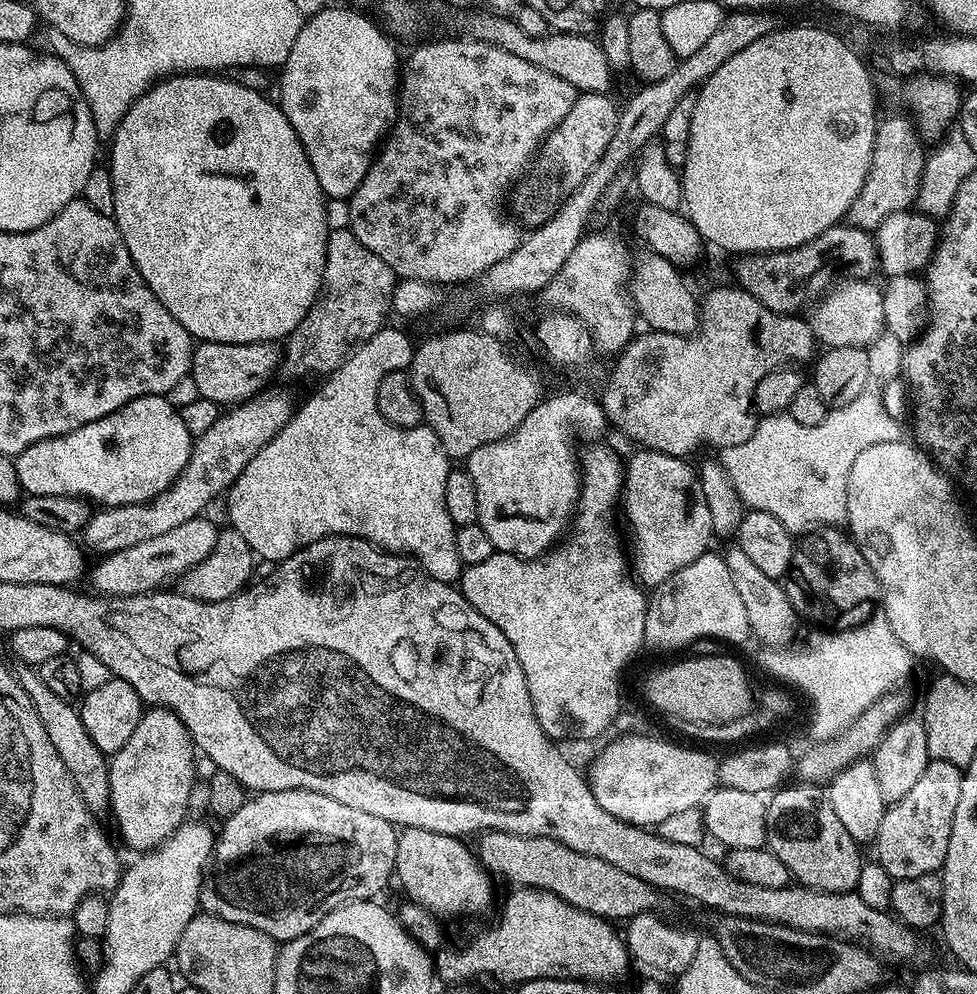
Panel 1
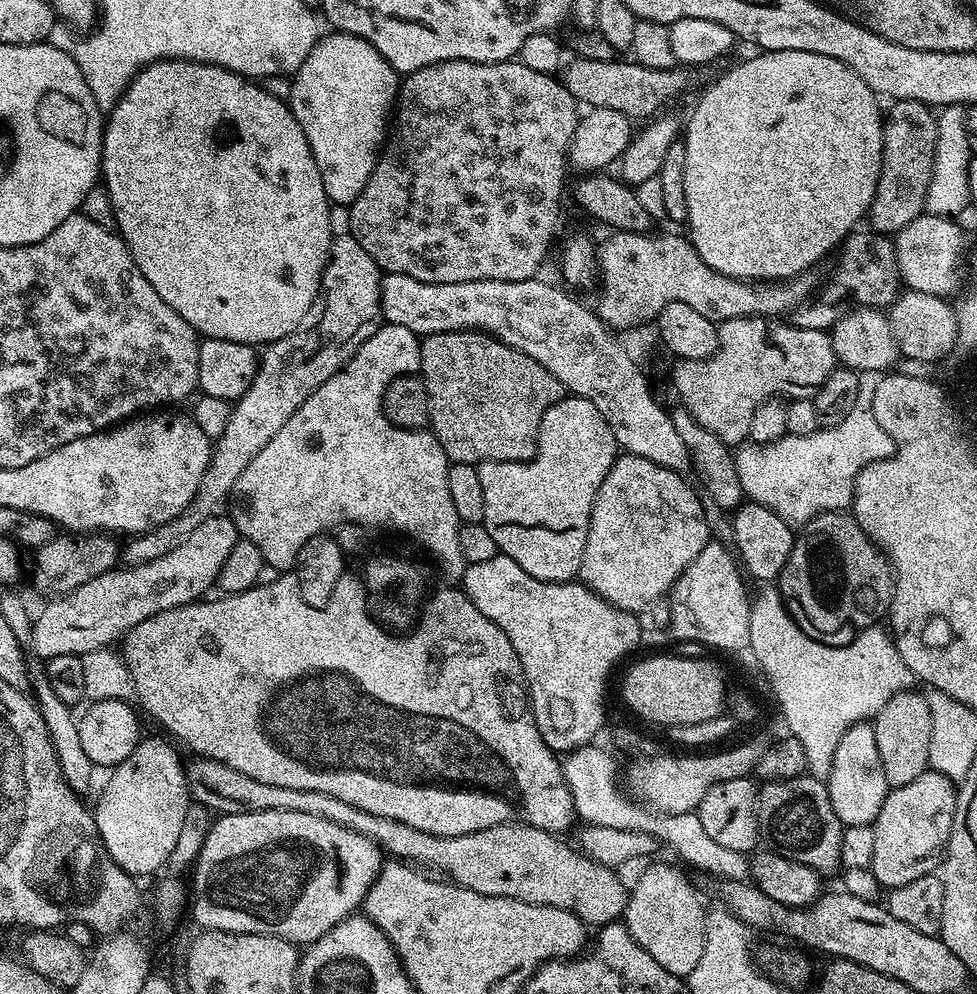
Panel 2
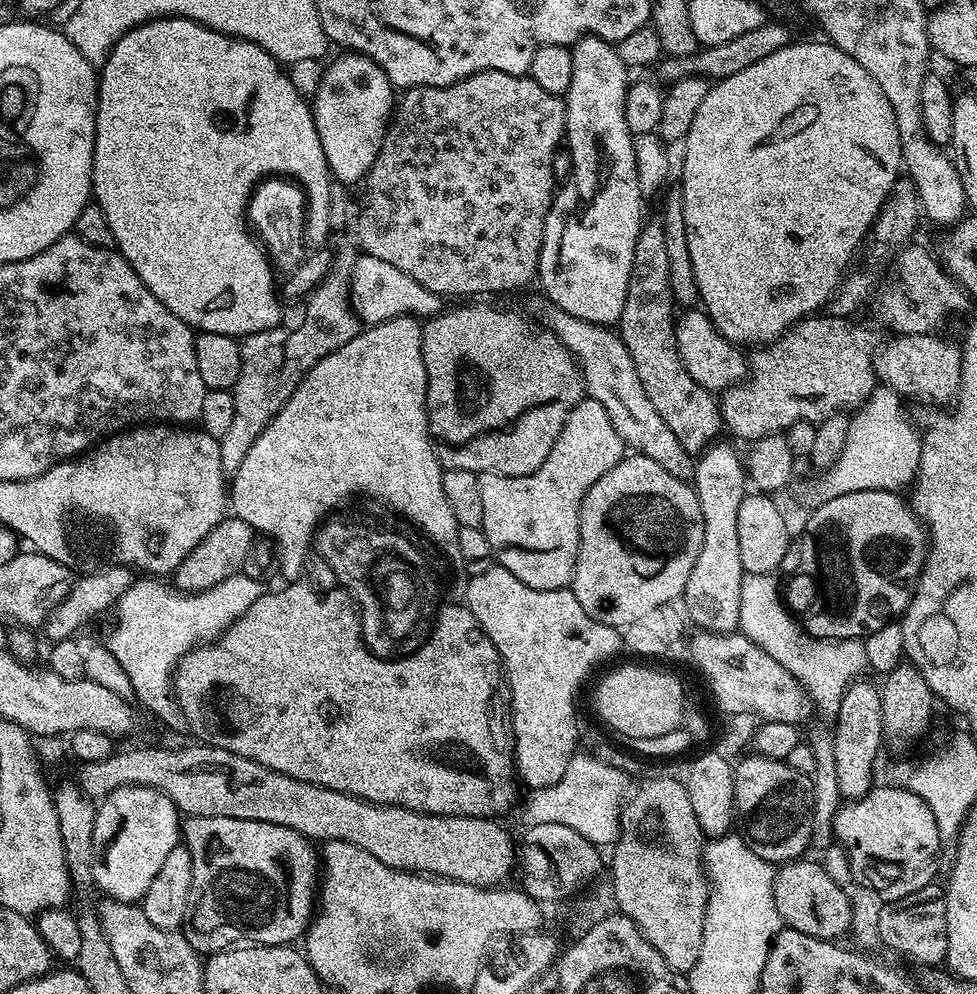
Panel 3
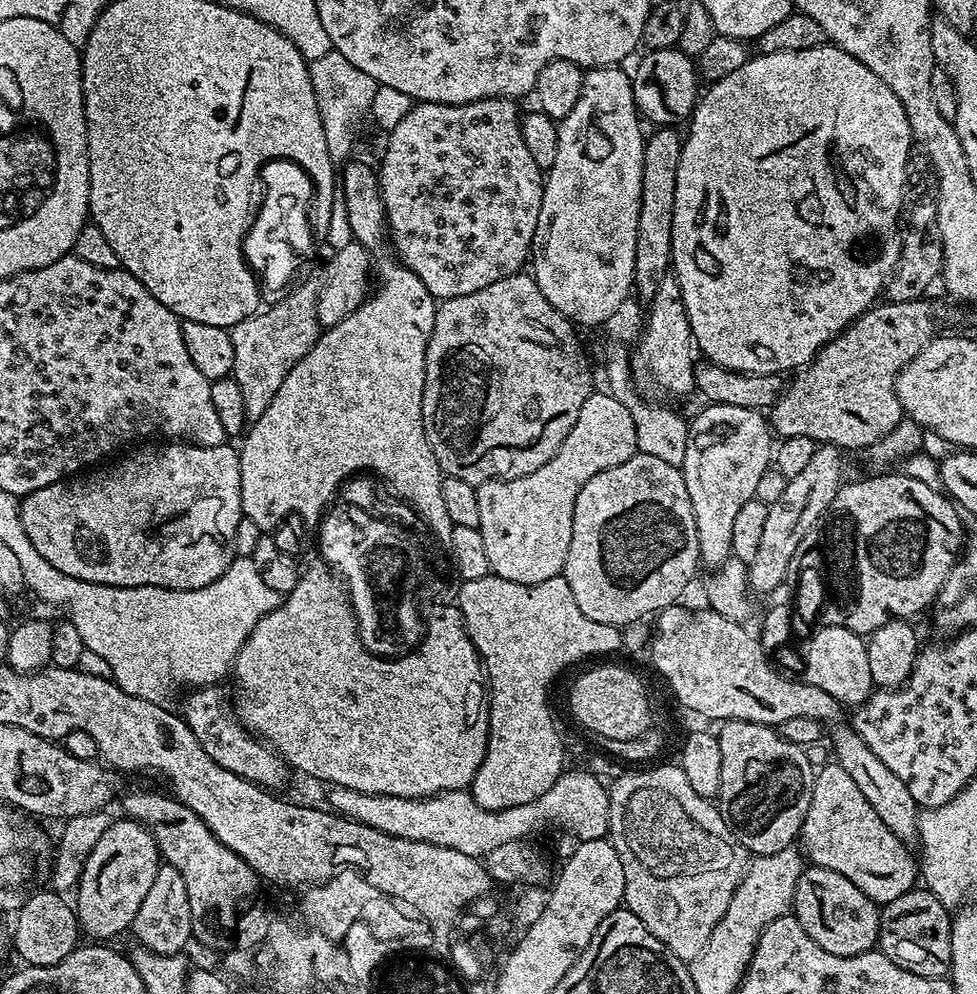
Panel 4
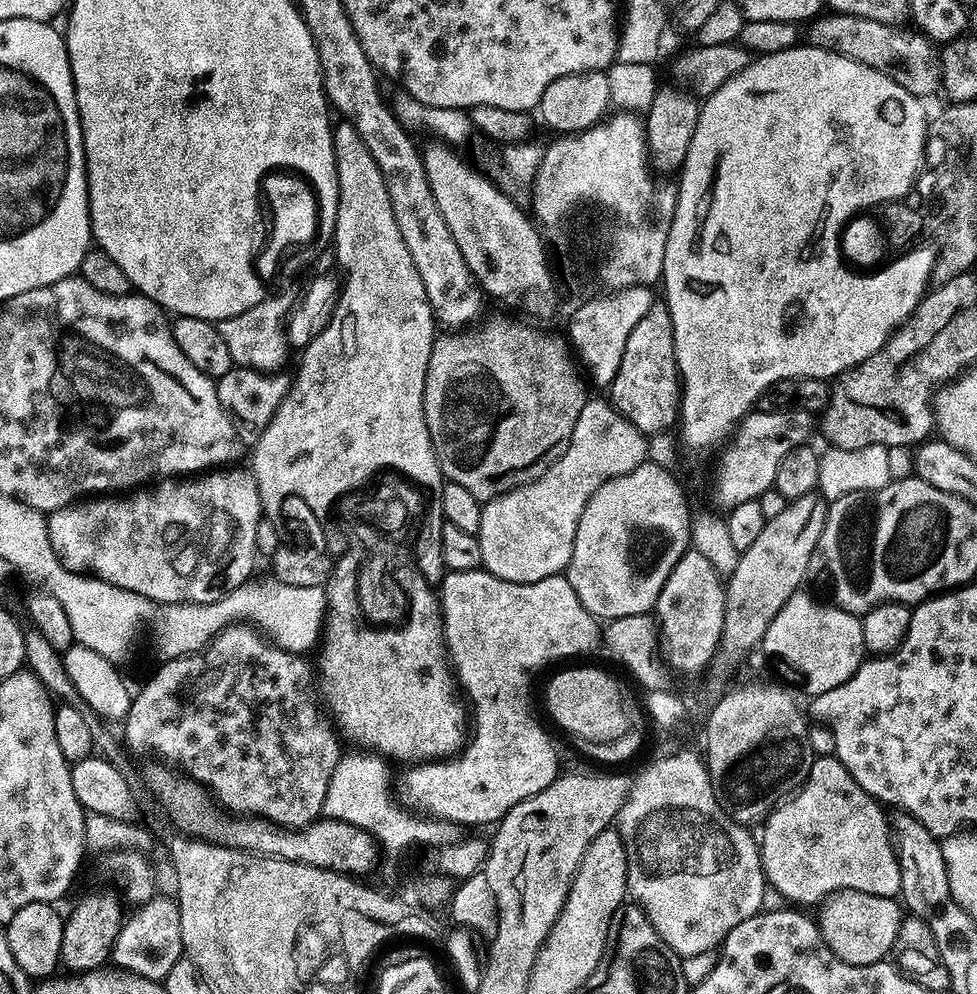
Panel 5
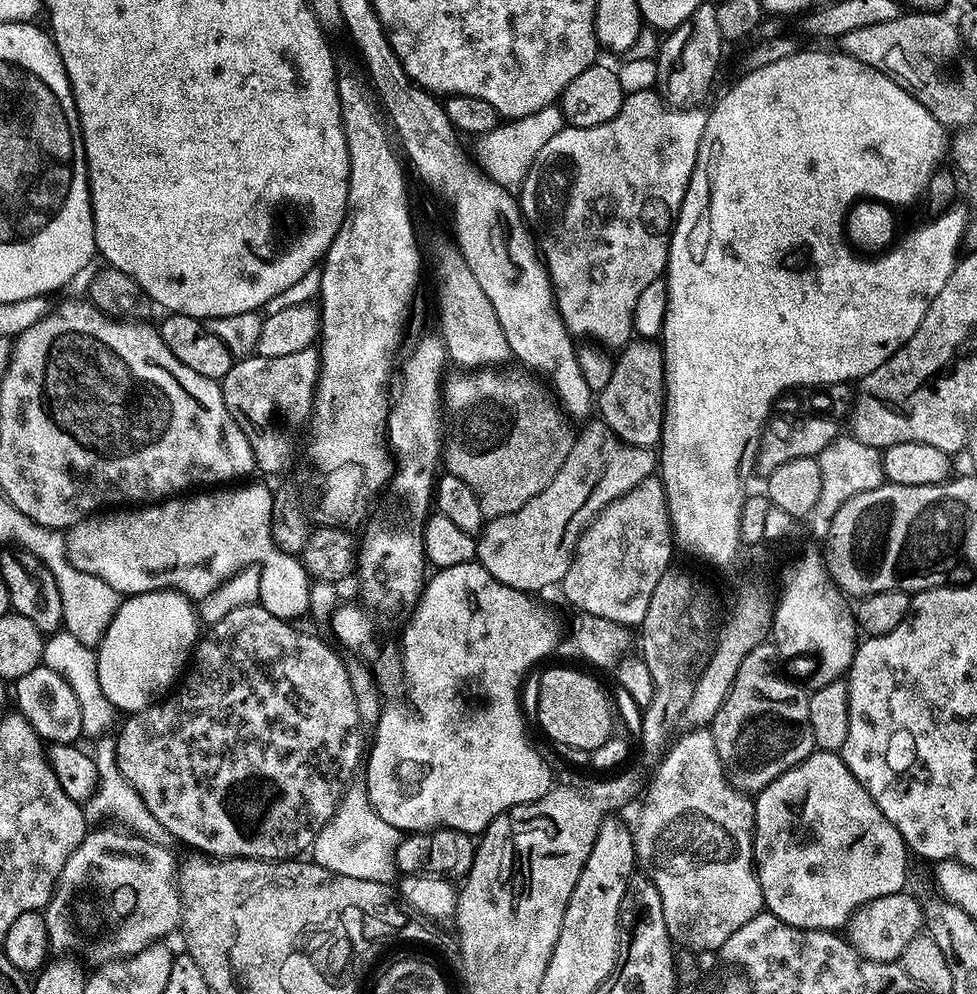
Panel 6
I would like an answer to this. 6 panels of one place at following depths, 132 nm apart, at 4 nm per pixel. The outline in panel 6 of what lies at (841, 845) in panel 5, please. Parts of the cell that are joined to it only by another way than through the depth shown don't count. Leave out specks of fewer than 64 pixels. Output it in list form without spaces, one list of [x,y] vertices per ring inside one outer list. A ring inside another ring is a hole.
[[[814,750],[798,766],[767,784],[754,800],[756,827],[752,834],[752,858],[764,895],[764,908],[795,928],[840,930],[862,904],[905,891],[910,849],[902,834],[870,798],[862,782],[835,752]]]

